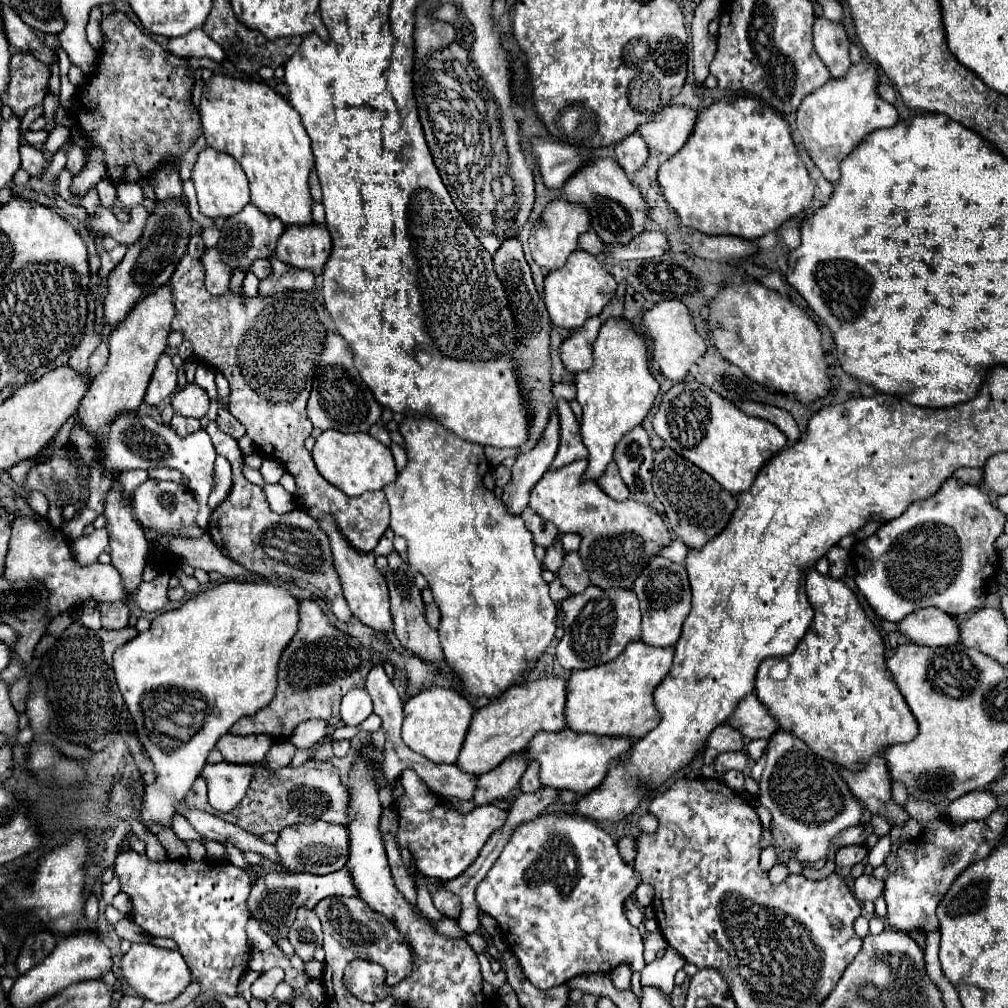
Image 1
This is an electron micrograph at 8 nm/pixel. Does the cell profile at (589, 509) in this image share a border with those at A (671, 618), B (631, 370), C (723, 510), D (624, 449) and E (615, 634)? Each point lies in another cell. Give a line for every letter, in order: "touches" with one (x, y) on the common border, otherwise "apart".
A: touches (642, 570)
B: touches (585, 473)
C: touches (666, 523)
D: touches (642, 502)
E: touches (610, 588)

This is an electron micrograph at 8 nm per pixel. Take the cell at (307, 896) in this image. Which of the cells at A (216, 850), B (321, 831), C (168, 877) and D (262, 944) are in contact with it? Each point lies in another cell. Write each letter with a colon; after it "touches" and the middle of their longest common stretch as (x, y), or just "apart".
A: apart
B: touches (315, 873)
C: touches (247, 903)
D: touches (262, 928)

